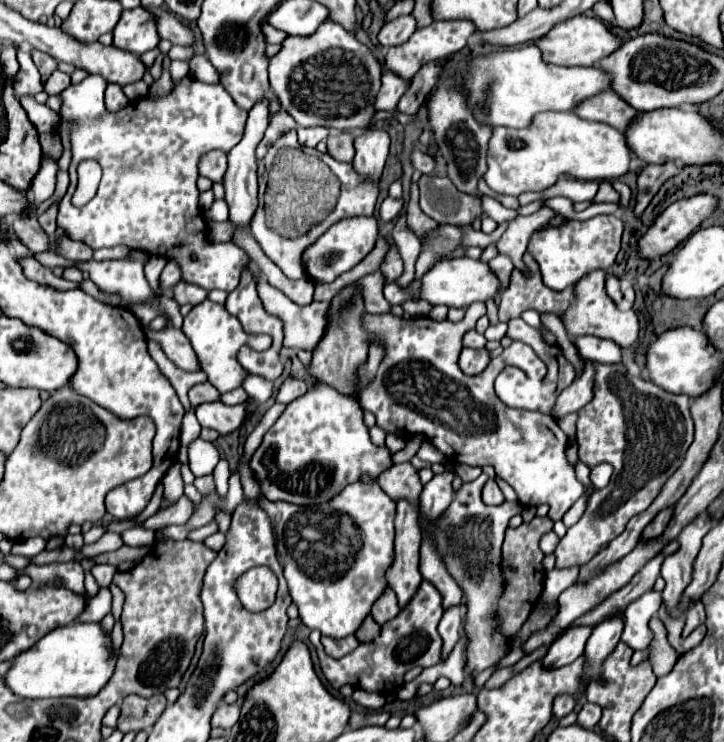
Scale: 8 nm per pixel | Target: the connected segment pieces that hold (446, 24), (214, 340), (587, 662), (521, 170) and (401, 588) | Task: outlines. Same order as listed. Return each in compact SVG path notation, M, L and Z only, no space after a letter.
M440 20L440 22L432 22L430 26L426 28L418 28L410 40L406 40L404 44L398 44L398 46L390 46L388 52L386 52L386 58L384 58L384 66L398 74L402 80L410 82L412 76L420 70L422 64L426 62L432 62L432 60L440 60L440 58L446 58L448 54L452 52L458 52L466 46L466 40L476 32L476 26L472 20Z
M204 300L190 310L190 314L184 318L182 332L190 338L192 348L200 360L200 366L208 374L208 382L212 386L216 386L220 394L238 388L242 384L242 380L248 376L248 372L244 368L240 368L240 364L236 360L238 348L242 345L249 345L254 350L262 350L266 346L261 335L257 335L256 338L255 335L244 332L242 326L238 324L238 320L234 320L234 316L230 316L226 312L224 304L216 304L210 300Z
M608 618L592 630L592 634L586 642L584 654L582 654L584 656L584 668L582 668L582 674L580 674L580 688L574 696L574 700L576 700L574 712L578 712L584 704L586 686L590 682L602 682L602 664L604 664L606 656L610 652L614 652L616 644L620 642L622 626L624 626L622 618Z
M540 112L534 116L532 124L528 128L506 128L506 126L496 126L492 130L490 142L488 142L488 158L486 158L488 170L486 170L486 184L490 190L498 194L508 194L508 196L518 196L522 192L542 192L550 188L558 176L566 174L576 180L612 180L628 172L630 164L630 150L624 142L624 132L610 128L608 124L602 122L588 122L574 112Z
M400 500L398 514L394 520L394 526L396 526L394 562L386 570L388 586L398 594L400 608L406 606L406 602L414 596L414 592L418 590L422 582L422 576L418 572L422 532L416 520L418 520L416 506L410 506L410 502Z

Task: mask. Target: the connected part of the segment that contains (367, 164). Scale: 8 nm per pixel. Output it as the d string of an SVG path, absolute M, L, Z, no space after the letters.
M366 130L356 136L356 156L354 156L354 170L368 180L380 180L382 168L388 156L390 138L384 130Z

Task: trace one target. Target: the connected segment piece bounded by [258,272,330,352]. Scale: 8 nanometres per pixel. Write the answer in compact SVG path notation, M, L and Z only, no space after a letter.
M258 272L258 294L260 300L264 302L264 308L284 322L286 332L284 346L292 350L314 352L328 326L326 318L330 302L312 302L310 306L302 308L294 304L290 298L286 298L280 290L270 286L260 272Z

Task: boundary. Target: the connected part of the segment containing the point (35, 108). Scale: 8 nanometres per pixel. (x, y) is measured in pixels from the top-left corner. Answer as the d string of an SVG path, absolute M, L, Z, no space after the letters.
M20 97L19 101L39 134L53 132L57 128L60 116L56 112L47 106L42 106L32 97Z

